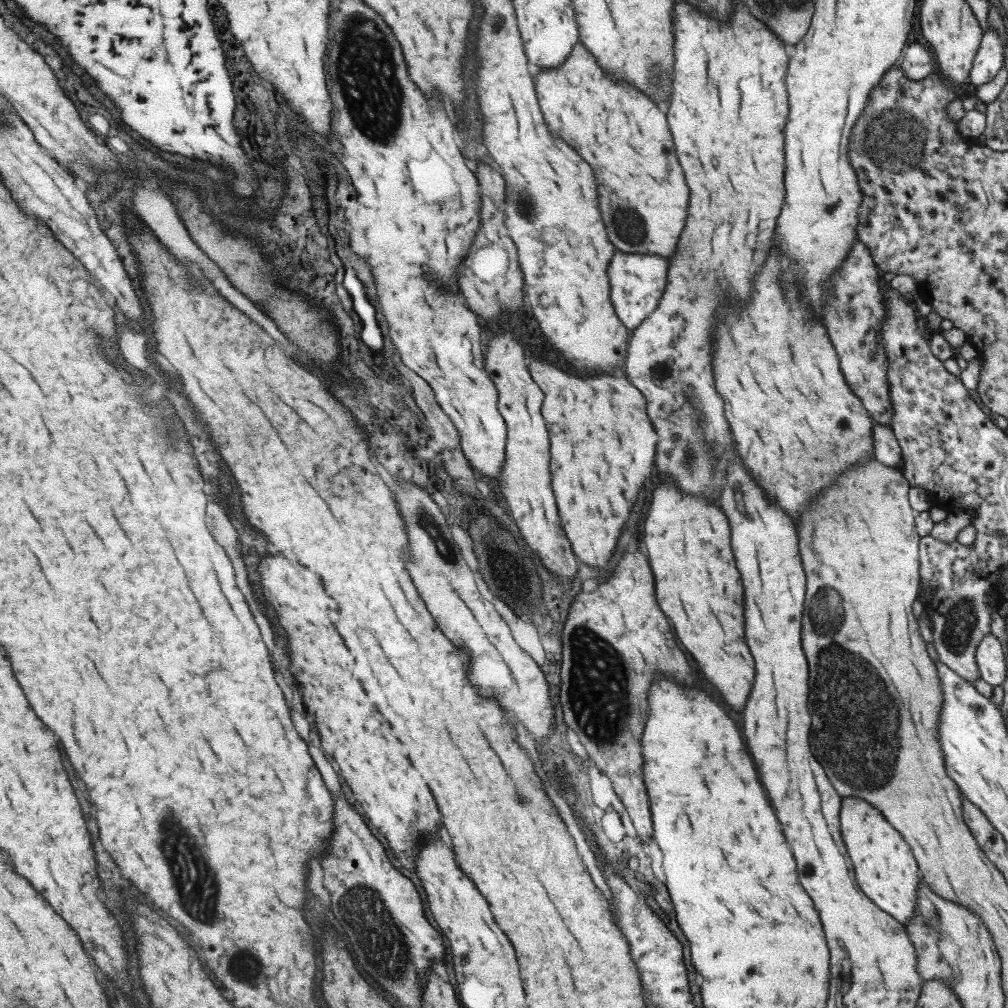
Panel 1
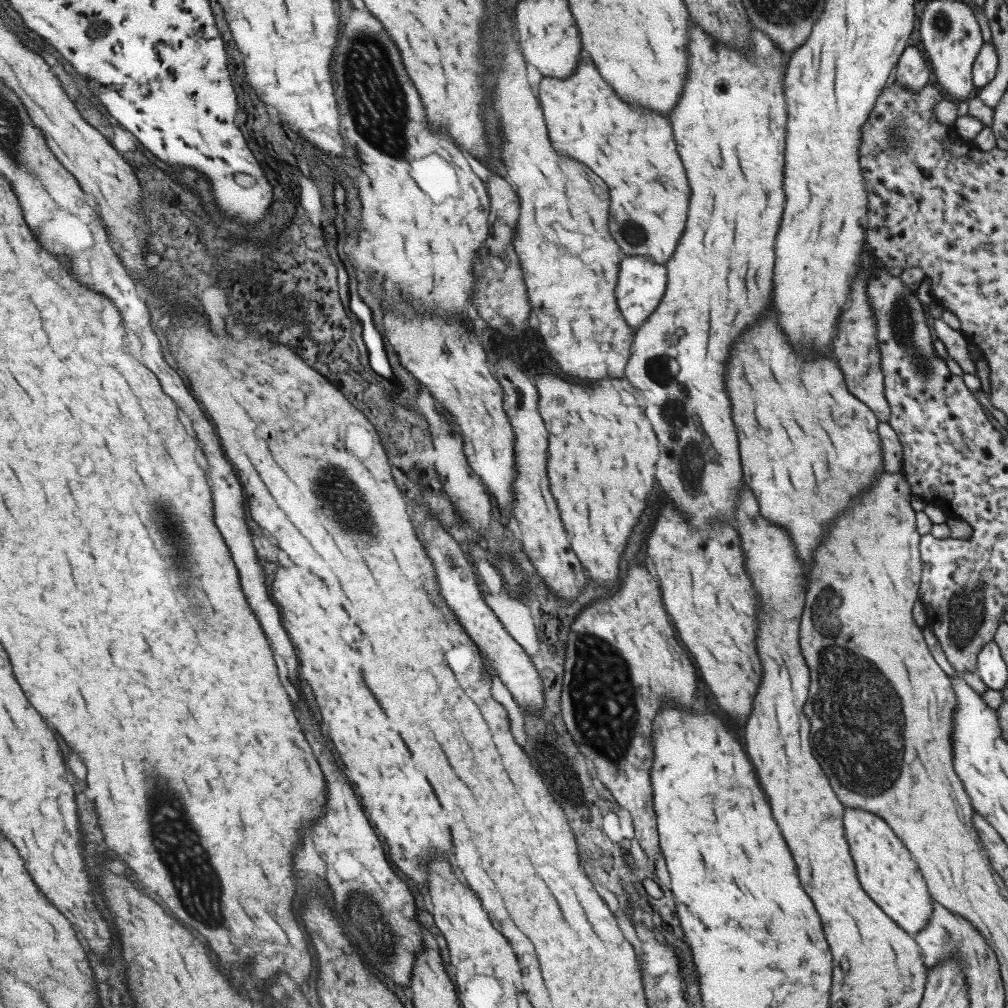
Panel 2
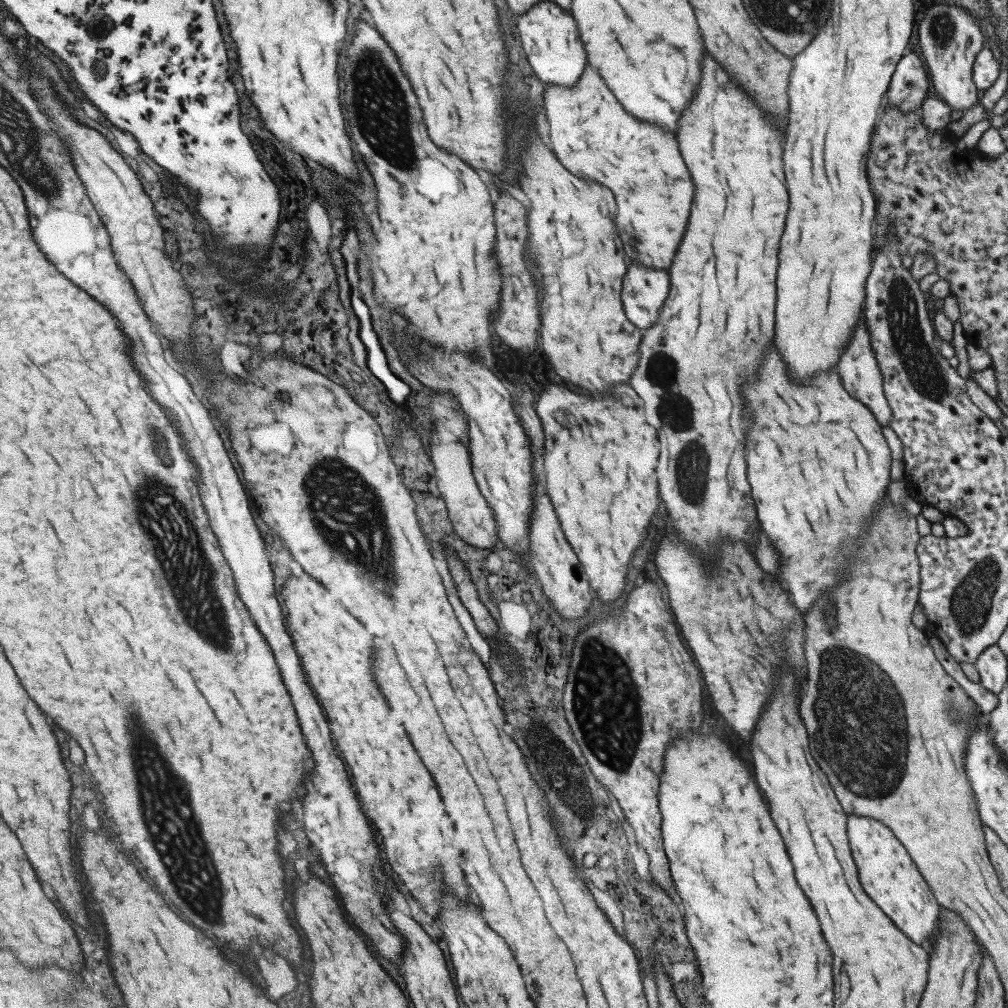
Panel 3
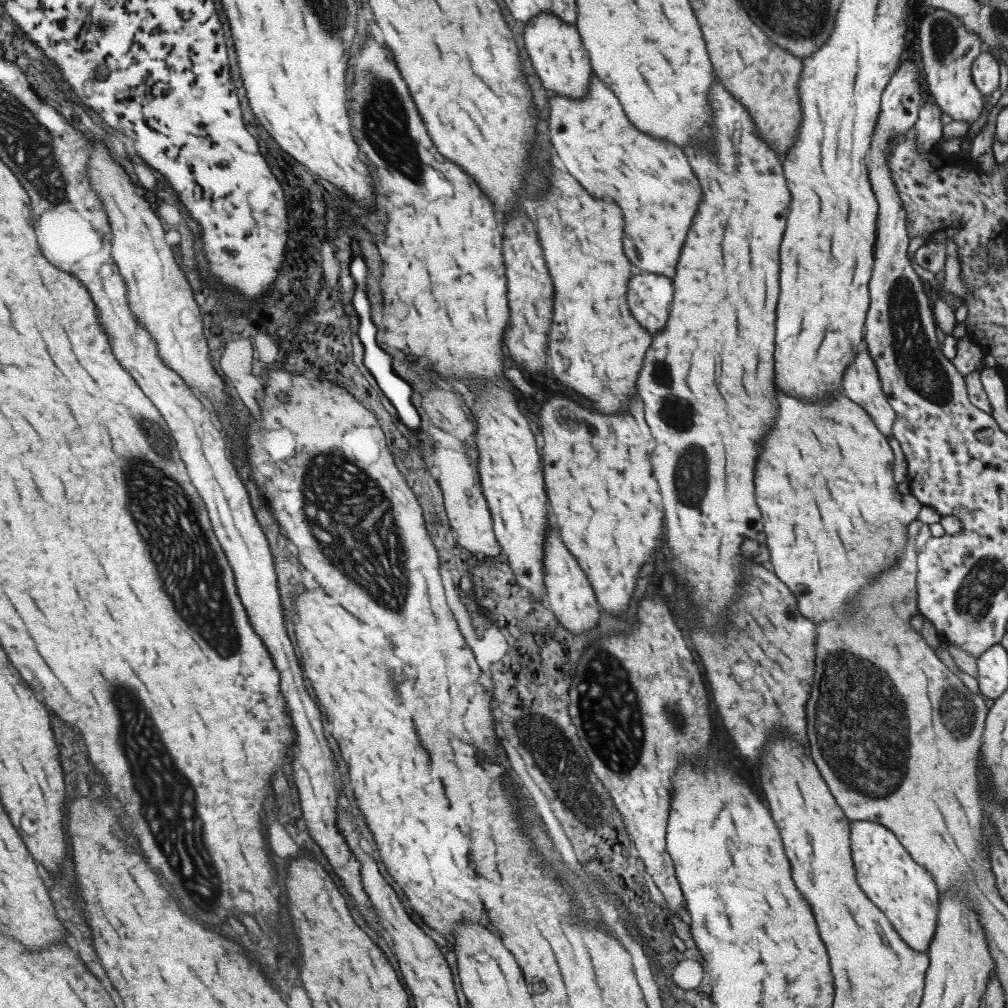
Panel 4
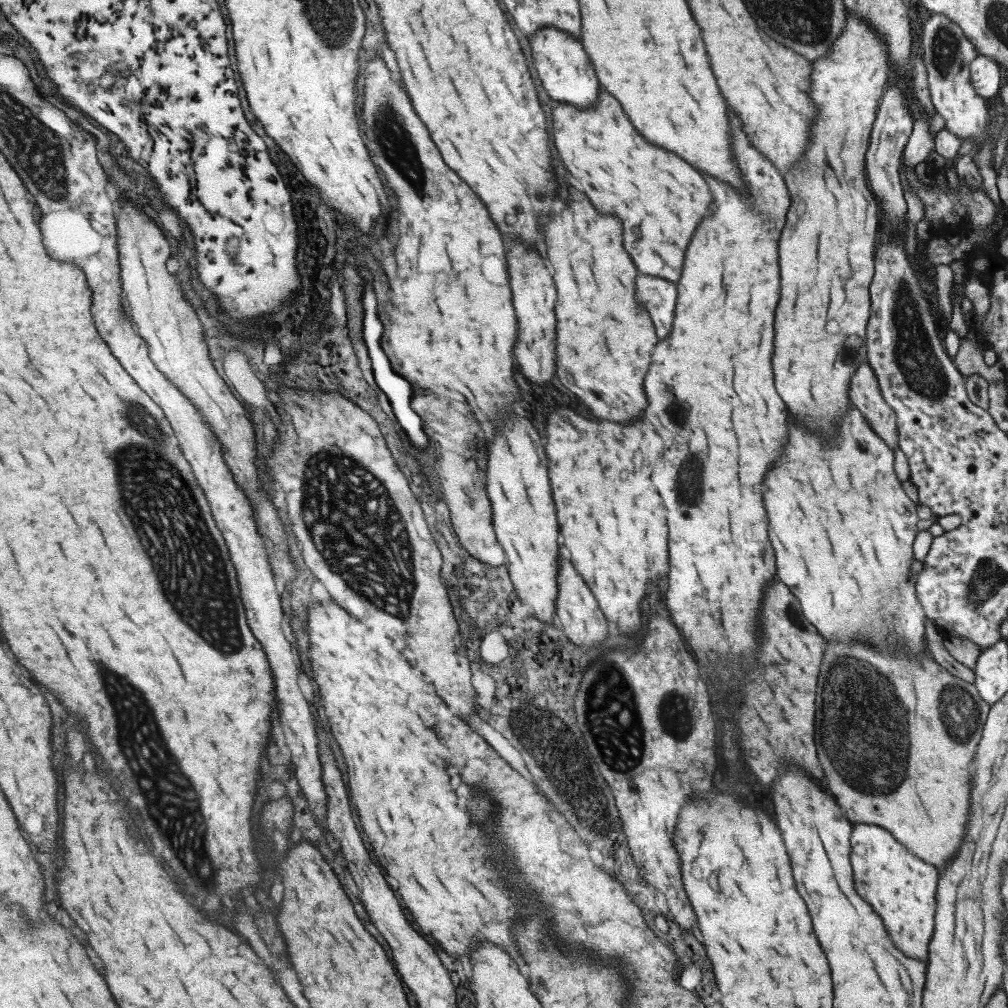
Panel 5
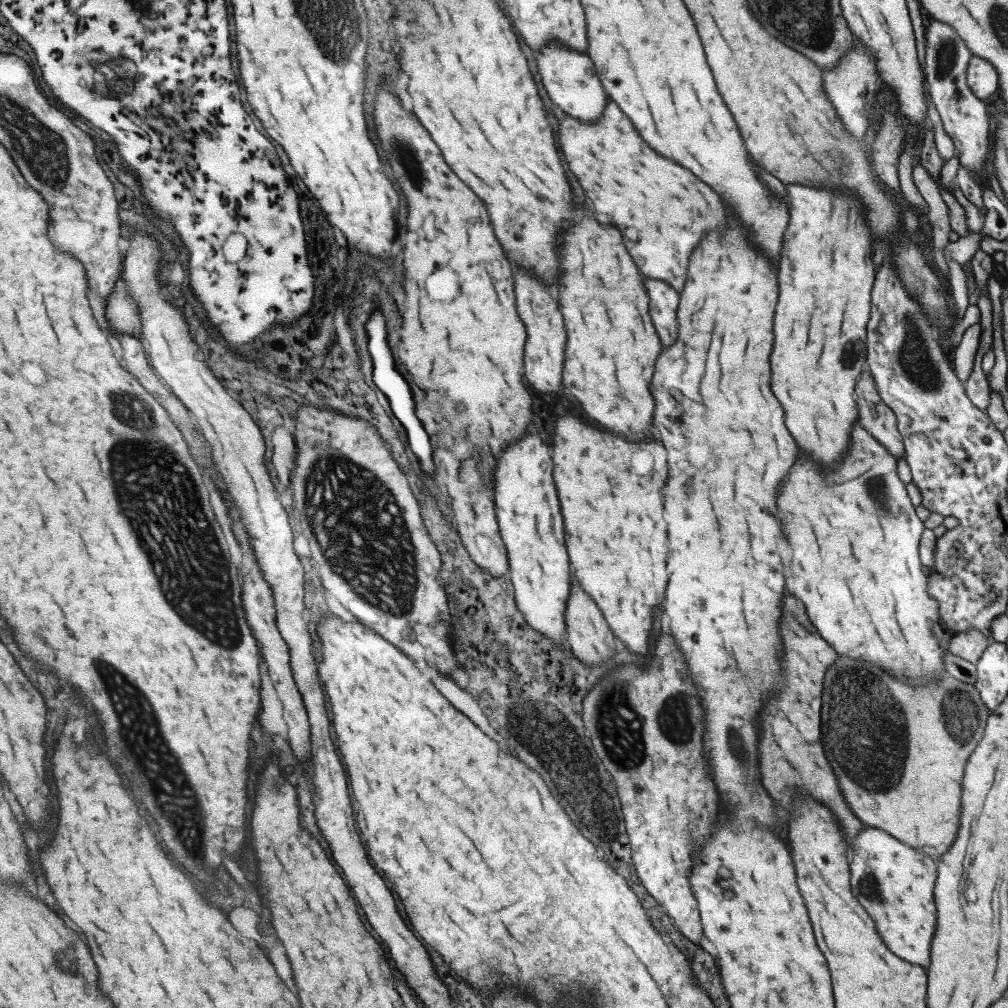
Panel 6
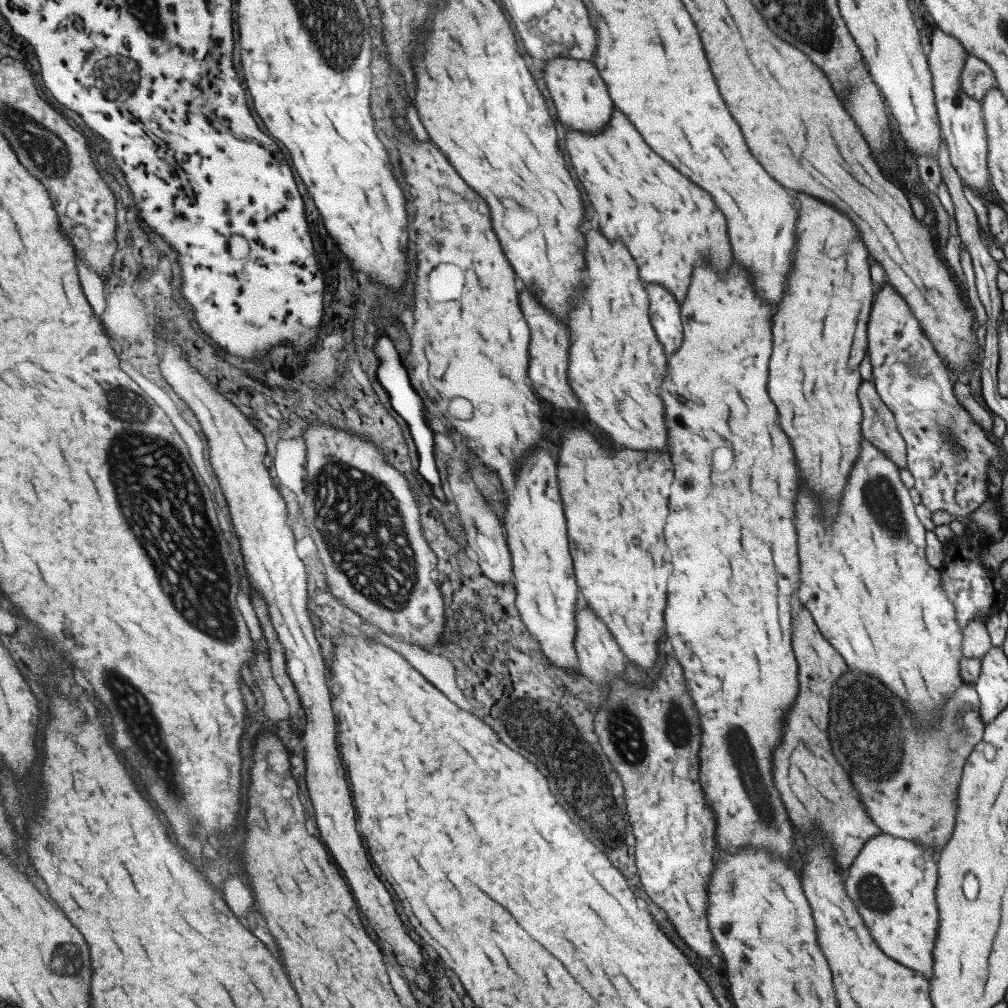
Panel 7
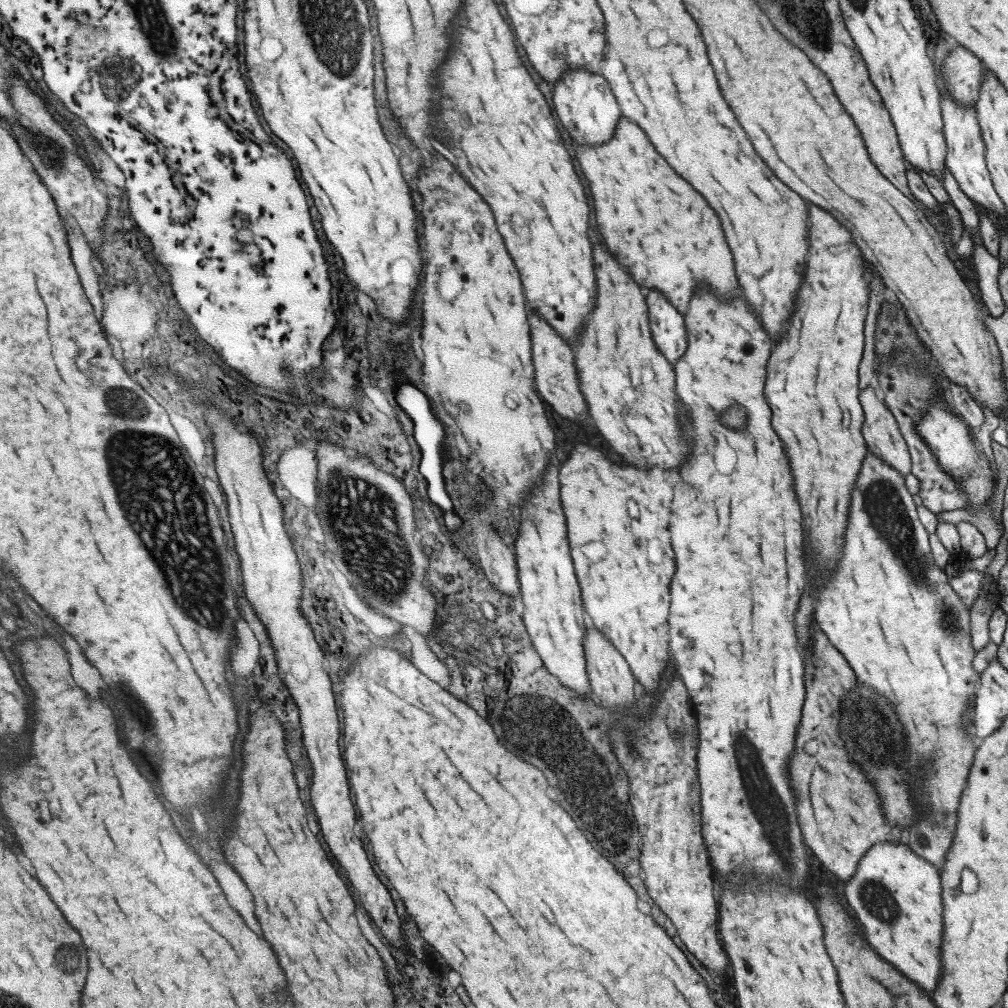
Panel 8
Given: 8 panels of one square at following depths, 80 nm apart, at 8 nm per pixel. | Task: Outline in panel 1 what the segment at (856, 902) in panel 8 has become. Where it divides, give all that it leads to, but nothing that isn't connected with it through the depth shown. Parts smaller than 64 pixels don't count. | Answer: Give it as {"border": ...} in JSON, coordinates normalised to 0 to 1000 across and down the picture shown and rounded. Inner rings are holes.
{"border":[[[854,792],[833,793],[831,811],[833,828],[838,838],[840,849],[846,859],[846,867],[852,883],[872,903],[878,904],[883,910],[886,910],[897,919],[906,909],[907,899],[909,898],[909,881],[913,874],[912,863],[901,837],[867,800],[858,796],[858,794],[854,794]]]}

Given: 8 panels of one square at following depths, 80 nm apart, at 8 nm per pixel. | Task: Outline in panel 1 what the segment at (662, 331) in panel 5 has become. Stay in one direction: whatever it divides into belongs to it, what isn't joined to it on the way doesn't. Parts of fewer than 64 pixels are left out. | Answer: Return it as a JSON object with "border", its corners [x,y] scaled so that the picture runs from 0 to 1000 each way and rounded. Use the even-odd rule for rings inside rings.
{"border":[[[611,248],[601,267],[606,305],[618,323],[628,327],[652,305],[661,283],[663,257],[650,252],[622,252]]]}

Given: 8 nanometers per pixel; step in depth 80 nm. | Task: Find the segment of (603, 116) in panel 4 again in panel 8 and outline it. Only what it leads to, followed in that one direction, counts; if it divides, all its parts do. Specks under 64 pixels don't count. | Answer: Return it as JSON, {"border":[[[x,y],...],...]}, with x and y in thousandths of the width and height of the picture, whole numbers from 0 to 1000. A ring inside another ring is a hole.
{"border":[[[616,114],[611,121],[607,138],[588,145],[570,143],[570,159],[574,159],[572,167],[582,181],[590,220],[594,224],[598,240],[602,242],[602,248],[612,254],[616,264],[624,266],[627,277],[639,289],[642,286],[654,288],[676,313],[682,309],[682,298],[688,292],[688,284],[695,278],[705,278],[705,286],[718,299],[727,297],[729,288],[723,286],[729,286],[731,278],[727,270],[727,258],[713,224],[713,216],[676,174],[672,175],[666,165],[658,161],[658,156],[648,147],[636,126]]]}

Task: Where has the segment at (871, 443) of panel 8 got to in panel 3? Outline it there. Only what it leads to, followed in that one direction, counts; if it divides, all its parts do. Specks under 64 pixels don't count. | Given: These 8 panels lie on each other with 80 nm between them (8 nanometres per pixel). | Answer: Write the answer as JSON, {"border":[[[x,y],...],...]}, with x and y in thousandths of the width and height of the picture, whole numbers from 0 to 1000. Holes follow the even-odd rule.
{"border":[[[857,315],[849,319],[849,324],[845,327],[839,342],[833,349],[828,368],[832,372],[833,379],[840,391],[861,405],[874,424],[879,423],[885,414],[884,406],[881,404],[875,389],[875,373],[863,342],[863,331],[858,324]]]}

